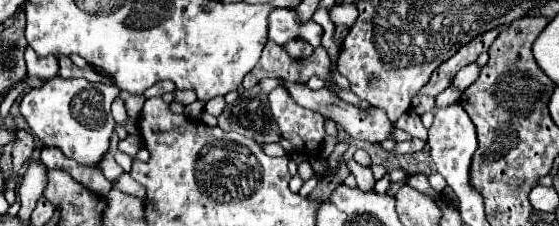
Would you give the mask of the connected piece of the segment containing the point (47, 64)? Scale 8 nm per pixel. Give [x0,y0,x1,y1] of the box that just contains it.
[25,48,59,78]

